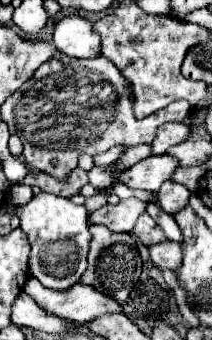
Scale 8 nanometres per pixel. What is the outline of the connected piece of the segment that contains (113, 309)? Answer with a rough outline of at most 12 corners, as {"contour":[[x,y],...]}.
{"contour":[[28,278],[24,292],[78,324],[124,314],[122,304],[80,282],[58,292]]}

